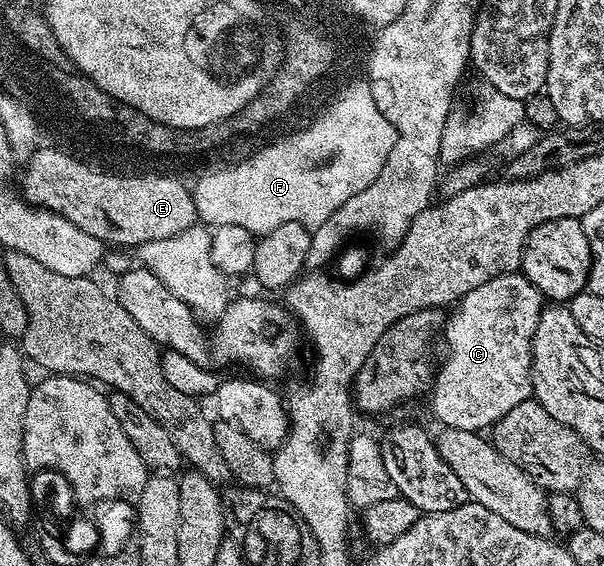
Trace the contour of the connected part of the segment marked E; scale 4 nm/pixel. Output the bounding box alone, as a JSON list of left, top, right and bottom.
[21,142,198,248]

